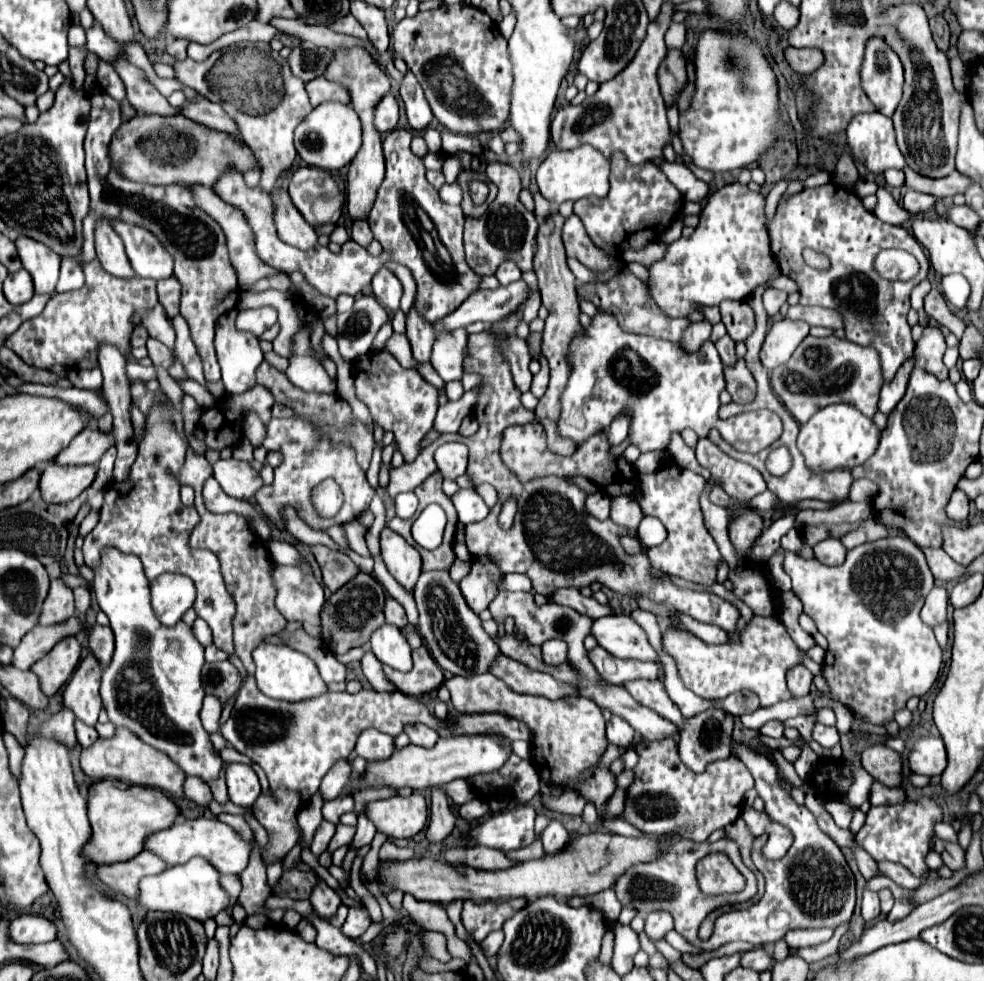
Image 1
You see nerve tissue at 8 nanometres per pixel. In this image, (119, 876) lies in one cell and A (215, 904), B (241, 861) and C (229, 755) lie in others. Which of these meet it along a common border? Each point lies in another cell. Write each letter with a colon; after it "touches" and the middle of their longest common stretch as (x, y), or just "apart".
A: touches (148, 875)
B: touches (156, 856)
C: apart

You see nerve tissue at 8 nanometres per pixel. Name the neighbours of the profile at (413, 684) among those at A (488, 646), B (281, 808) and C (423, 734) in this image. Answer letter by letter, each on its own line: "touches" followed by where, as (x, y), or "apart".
A: touches (435, 659)
B: touches (408, 695)
C: apart

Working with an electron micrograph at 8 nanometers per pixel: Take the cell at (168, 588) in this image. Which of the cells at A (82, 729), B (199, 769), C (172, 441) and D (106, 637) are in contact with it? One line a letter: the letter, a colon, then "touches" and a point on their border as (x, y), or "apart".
A: apart
B: touches (154, 610)
C: touches (184, 575)
D: apart

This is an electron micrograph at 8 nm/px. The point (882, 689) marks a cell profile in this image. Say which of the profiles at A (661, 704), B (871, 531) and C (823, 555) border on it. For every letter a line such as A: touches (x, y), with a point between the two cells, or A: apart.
A: apart
B: touches (869, 541)
C: touches (831, 565)

